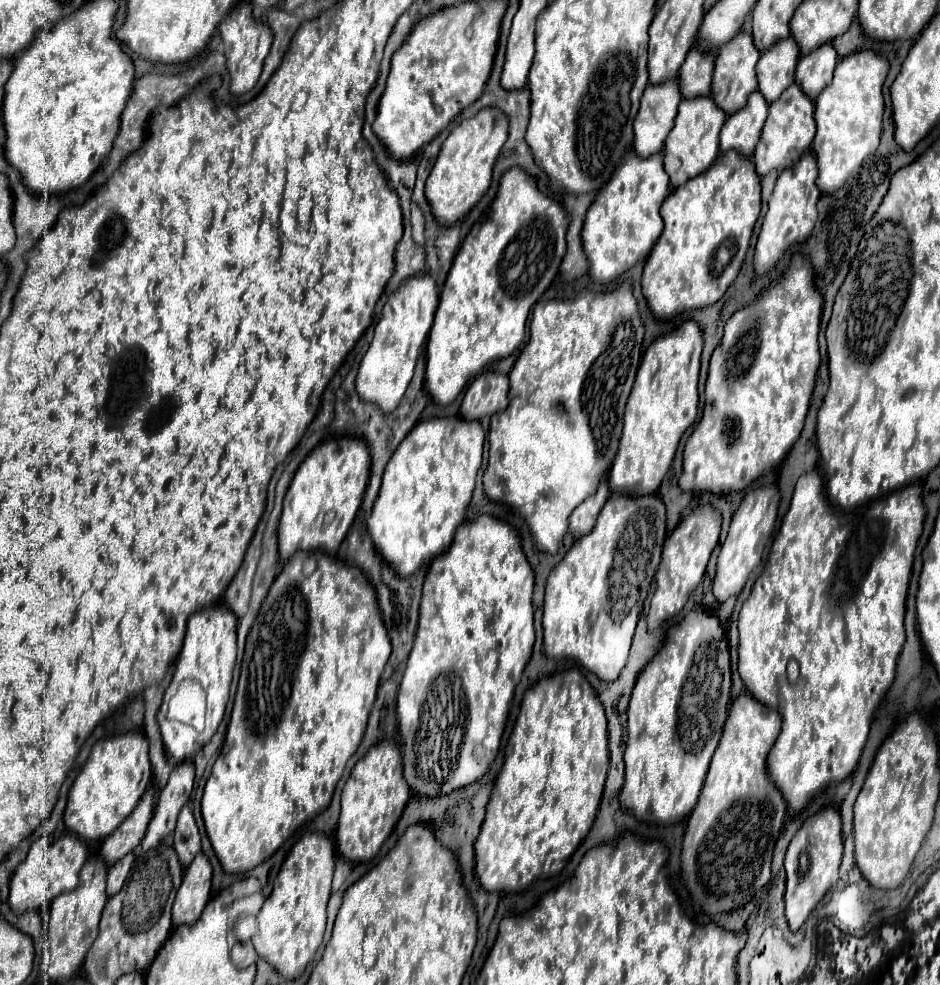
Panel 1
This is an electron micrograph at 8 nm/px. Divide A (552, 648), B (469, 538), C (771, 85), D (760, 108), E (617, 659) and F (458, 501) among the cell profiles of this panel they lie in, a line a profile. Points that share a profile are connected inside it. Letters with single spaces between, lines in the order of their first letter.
A E
B
C
D
F

